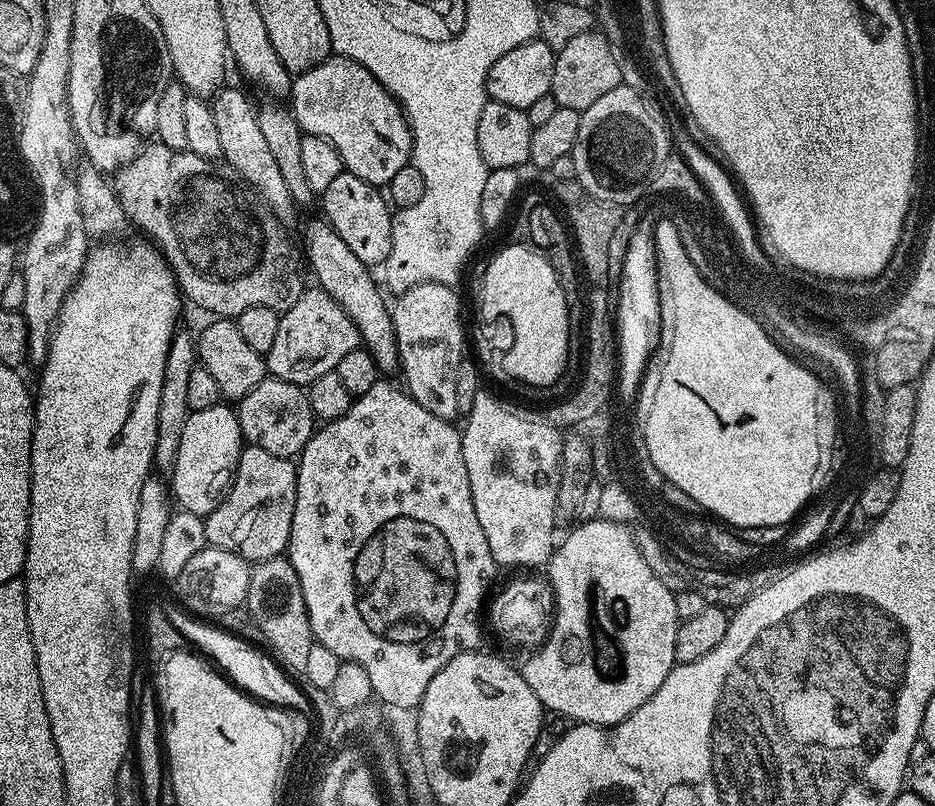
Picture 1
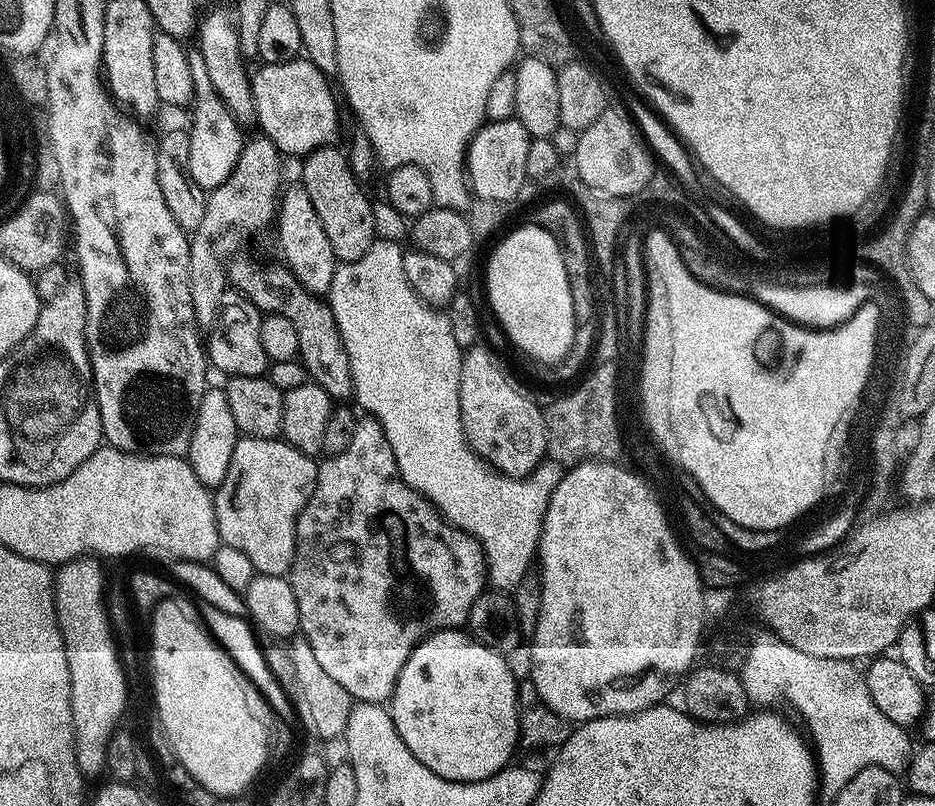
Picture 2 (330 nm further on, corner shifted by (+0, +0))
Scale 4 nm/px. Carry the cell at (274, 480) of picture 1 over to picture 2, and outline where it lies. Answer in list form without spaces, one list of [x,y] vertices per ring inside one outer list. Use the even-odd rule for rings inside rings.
[[[283,438],[237,439],[226,478],[214,492],[221,545],[246,554],[261,576],[288,576],[296,557],[296,519],[314,494],[317,467],[313,457]]]

